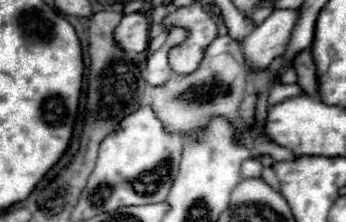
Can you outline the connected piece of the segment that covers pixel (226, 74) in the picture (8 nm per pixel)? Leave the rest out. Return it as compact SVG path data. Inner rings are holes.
M220 35L208 45L200 71L194 71L182 79L170 79L162 87L154 87L148 101L152 107L156 107L156 115L160 115L160 121L164 127L168 127L168 131L196 133L208 123L208 119L216 115L224 115L240 127L236 111L244 91L248 91L248 71L244 69L244 59L238 43L230 35Z

